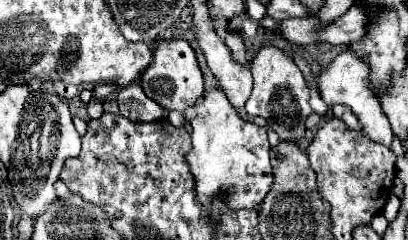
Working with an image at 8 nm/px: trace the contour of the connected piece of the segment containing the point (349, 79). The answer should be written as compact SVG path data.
M350 48L346 52L342 52L340 56L336 56L332 60L332 64L318 76L318 86L320 86L322 98L328 106L334 106L334 104L350 106L352 112L356 114L356 118L362 122L362 130L366 132L366 136L370 140L382 142L386 148L390 148L390 144L392 144L390 120L386 118L386 114L382 114L382 108L378 106L380 102L370 88L370 66L362 56L356 56L354 50L350 50Z

